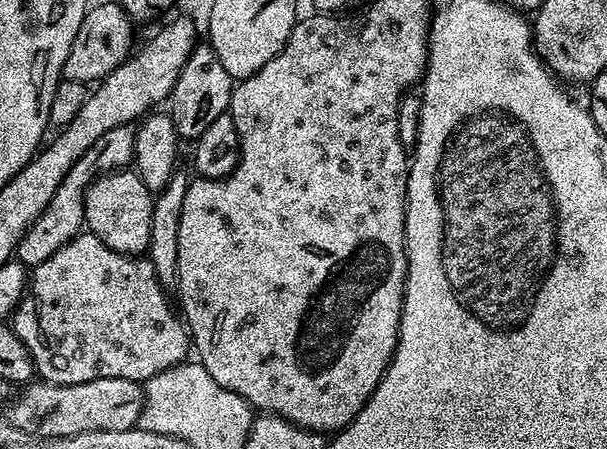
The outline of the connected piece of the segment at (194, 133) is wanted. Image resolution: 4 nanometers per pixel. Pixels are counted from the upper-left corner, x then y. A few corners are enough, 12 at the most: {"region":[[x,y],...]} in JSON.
{"region":[[211,46],[192,49],[170,97],[181,141],[231,109],[232,76]]}

